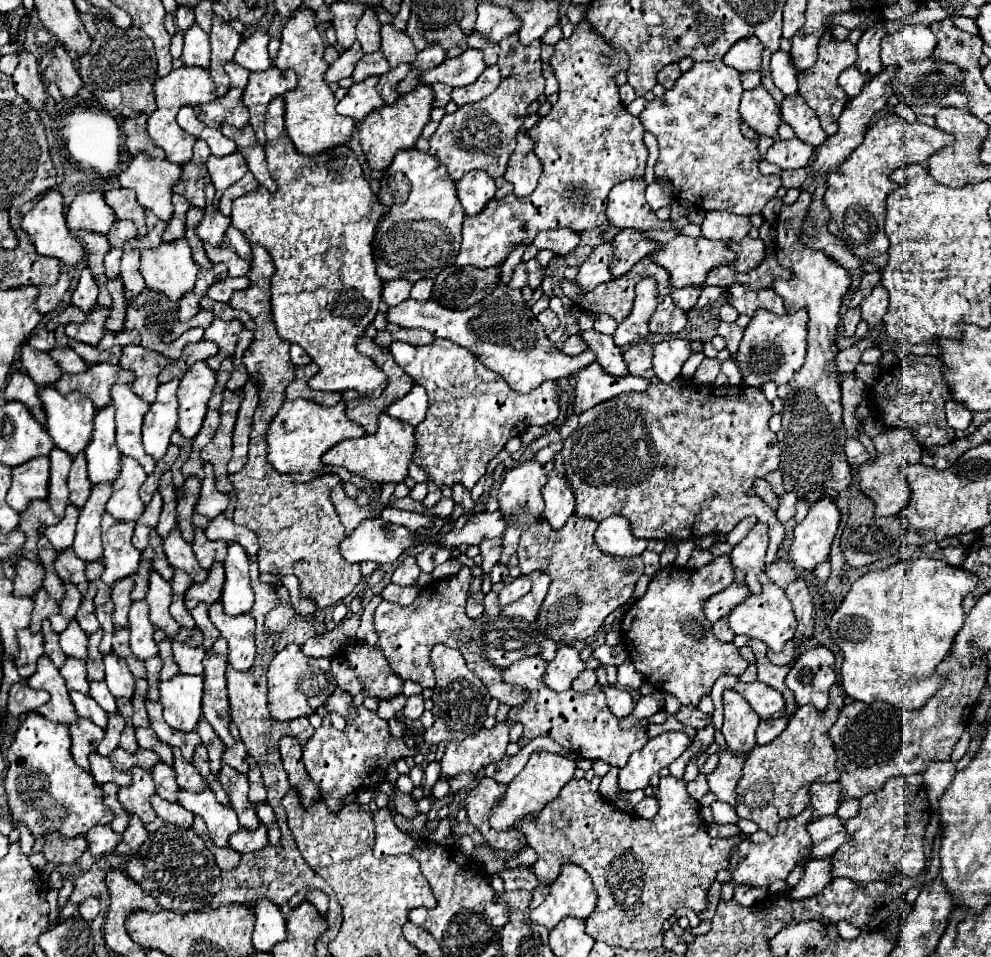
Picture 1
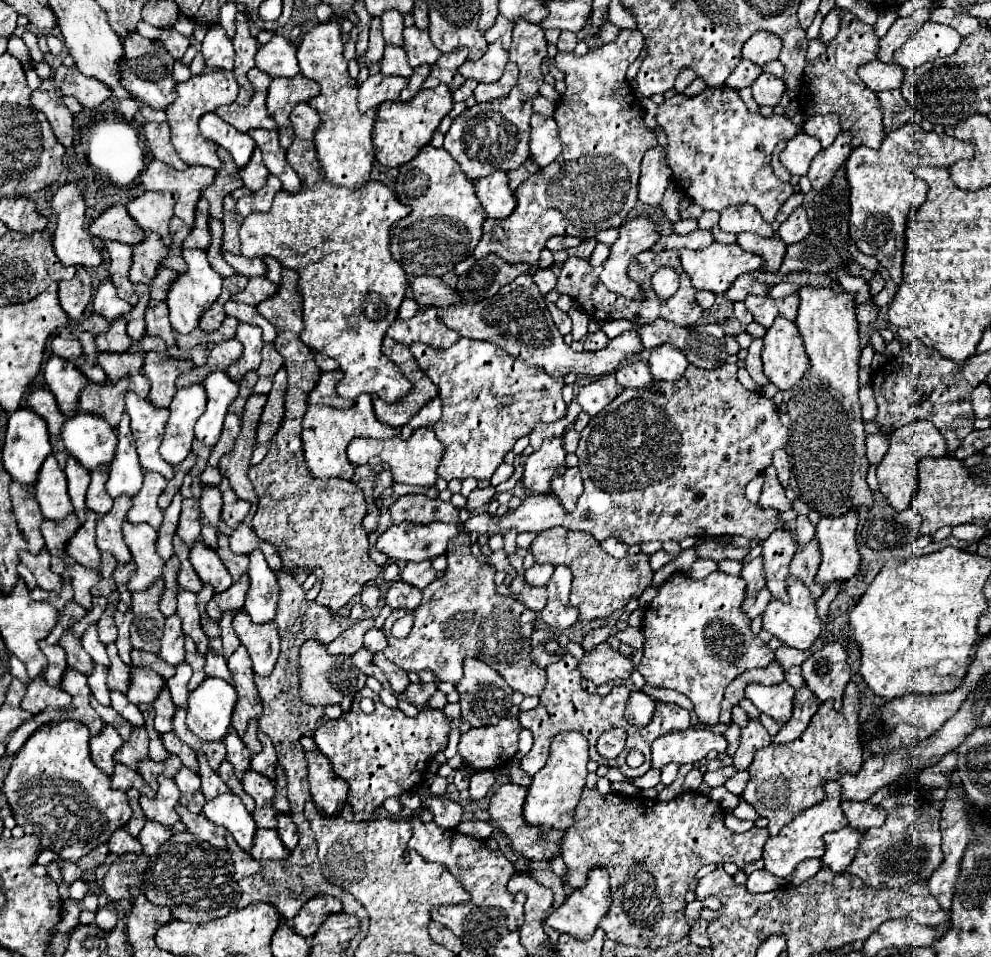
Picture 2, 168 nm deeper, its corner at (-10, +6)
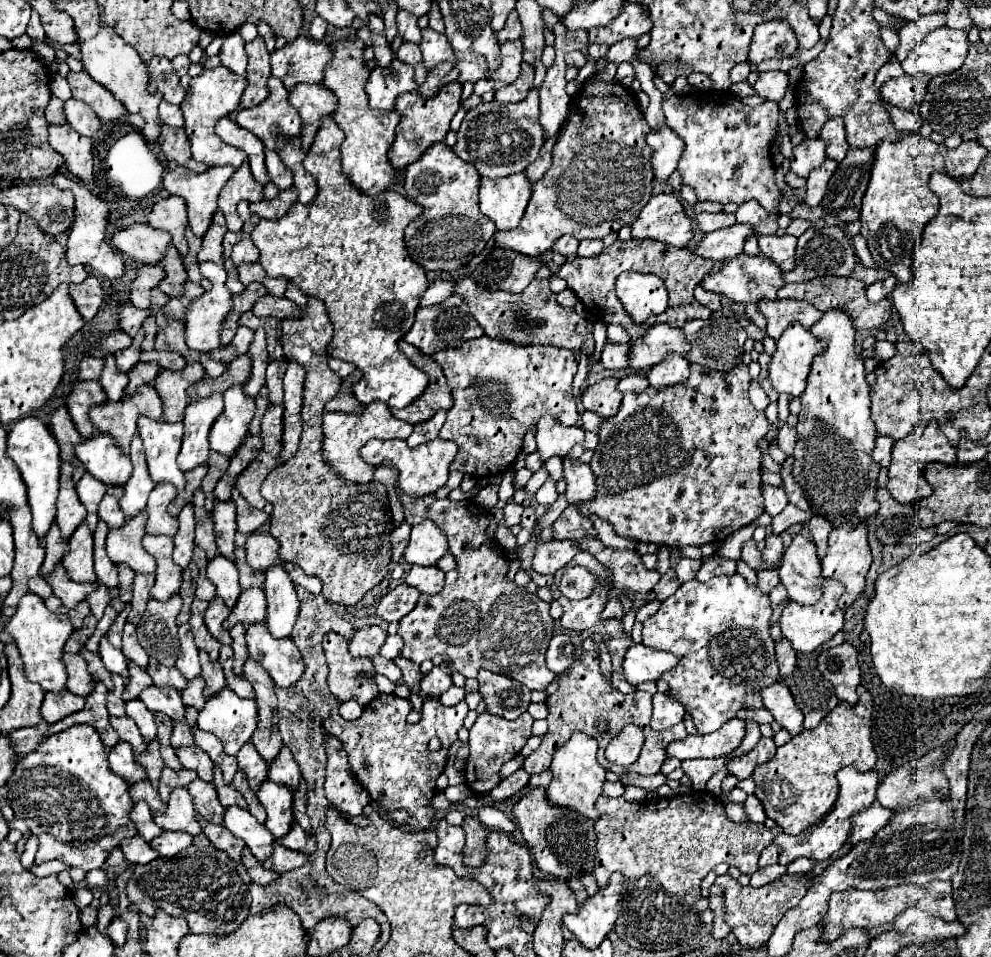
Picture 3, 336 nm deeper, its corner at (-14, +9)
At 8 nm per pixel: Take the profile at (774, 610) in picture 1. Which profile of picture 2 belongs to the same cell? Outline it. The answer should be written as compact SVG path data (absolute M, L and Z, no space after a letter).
M788 577L786 579L786 589L788 589L788 603L782 603L778 599L772 599L766 607L766 611L762 613L762 629L770 631L774 637L778 637L780 641L784 641L788 647L796 647L796 649L810 649L812 643L818 639L820 635L820 619L816 615L816 603L812 599L810 603L810 591L808 587L796 579L796 577Z

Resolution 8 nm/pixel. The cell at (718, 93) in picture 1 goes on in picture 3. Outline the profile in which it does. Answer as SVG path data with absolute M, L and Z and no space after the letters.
M730 92L676 94L662 102L666 124L684 140L686 150L678 170L684 184L690 184L698 200L720 204L758 200L768 212L778 212L780 190L774 182L770 146L778 124L778 104L765 101L756 107L742 104Z

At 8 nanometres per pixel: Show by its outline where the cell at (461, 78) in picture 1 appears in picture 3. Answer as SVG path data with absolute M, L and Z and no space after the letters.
M506 42L502 44L502 66L498 70L488 72L488 78L498 80L502 84L512 84L518 78L522 64L522 42Z

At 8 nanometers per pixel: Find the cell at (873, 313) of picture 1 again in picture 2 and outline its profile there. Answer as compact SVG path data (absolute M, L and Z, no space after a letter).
M906 123L884 135L878 149L856 147L846 161L846 179L850 185L850 241L866 255L872 255L888 269L896 285L902 283L902 265L906 253L908 213L926 199L927 185L916 175L920 165L950 167L958 159L970 159L974 145L950 135L924 131L918 123Z

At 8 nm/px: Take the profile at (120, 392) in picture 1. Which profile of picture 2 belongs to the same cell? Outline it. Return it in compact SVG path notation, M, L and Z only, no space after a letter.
M126 393L126 411L130 415L130 427L136 439L136 449L140 455L140 465L146 471L156 471L164 475L166 479L172 479L174 471L170 463L166 463L160 453L158 445L164 435L164 425L168 421L168 411L162 407L154 407L148 399L142 399L140 395Z

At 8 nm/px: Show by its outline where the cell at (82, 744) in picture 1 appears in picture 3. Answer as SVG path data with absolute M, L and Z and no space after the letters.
M120 742L120 744L116 744L114 750L110 750L108 762L110 762L110 770L114 774L122 776L130 784L136 784L138 780L146 780L148 778L146 770L140 764L136 764L134 752L132 752L130 744L126 744L126 742Z

